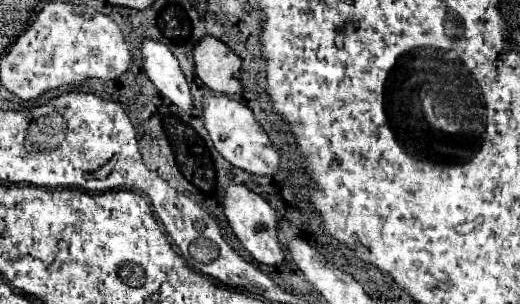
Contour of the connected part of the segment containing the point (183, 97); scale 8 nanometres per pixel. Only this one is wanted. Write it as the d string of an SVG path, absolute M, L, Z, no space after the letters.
M144 40L142 44L144 54L144 68L148 78L154 82L154 86L172 100L174 106L180 108L184 114L192 114L192 92L184 78L184 72L180 70L178 60L168 50L168 46L152 40Z

